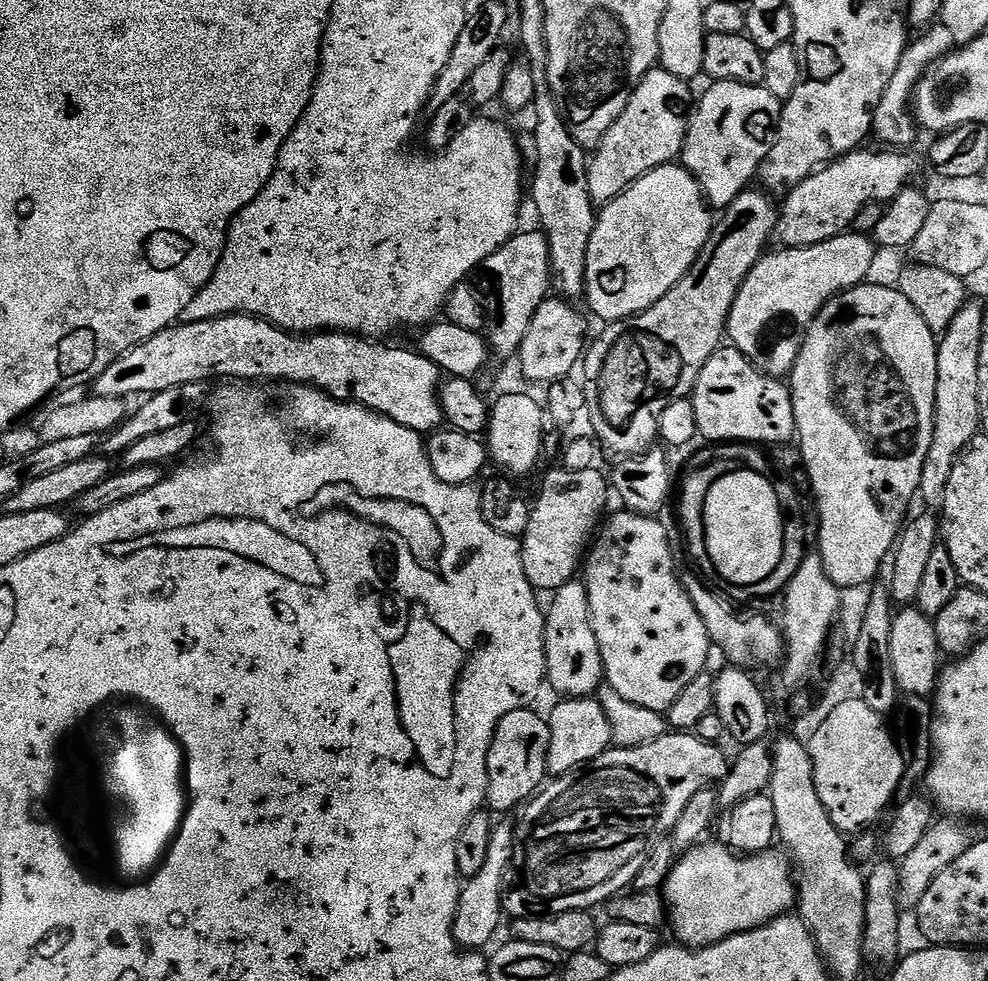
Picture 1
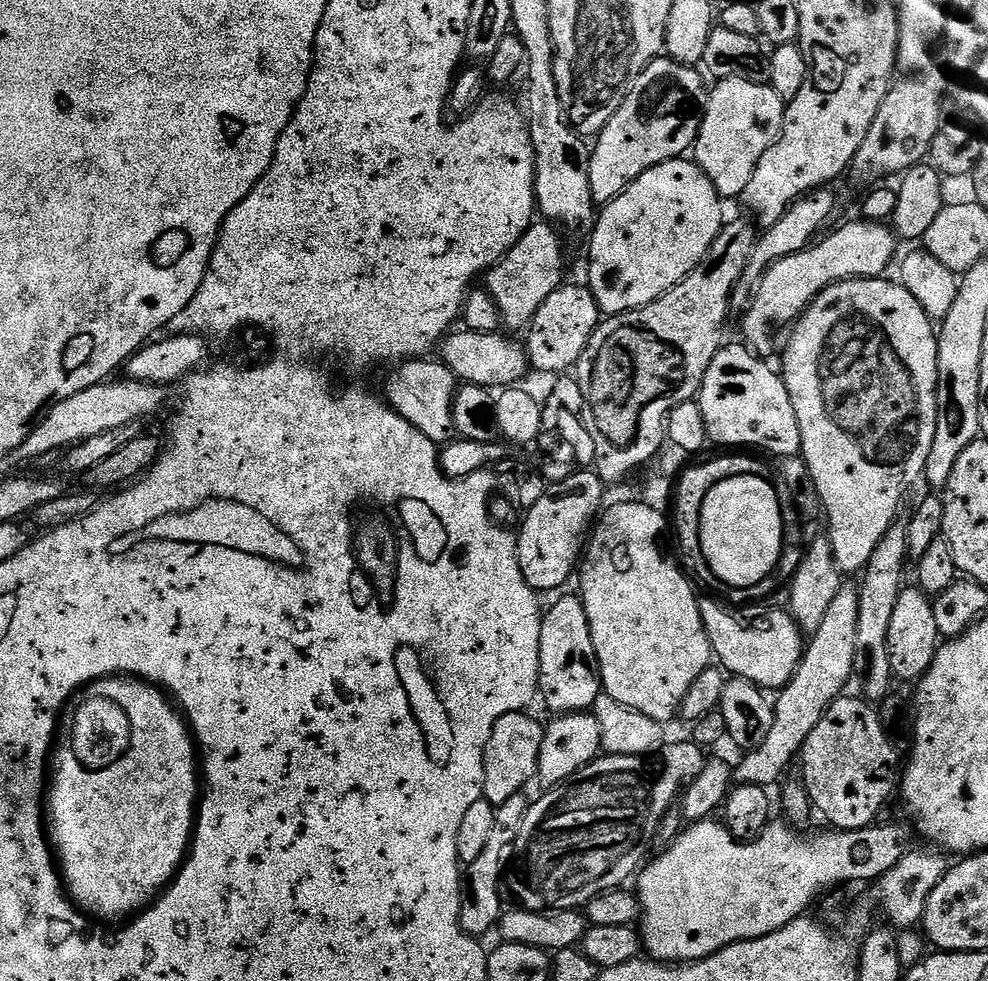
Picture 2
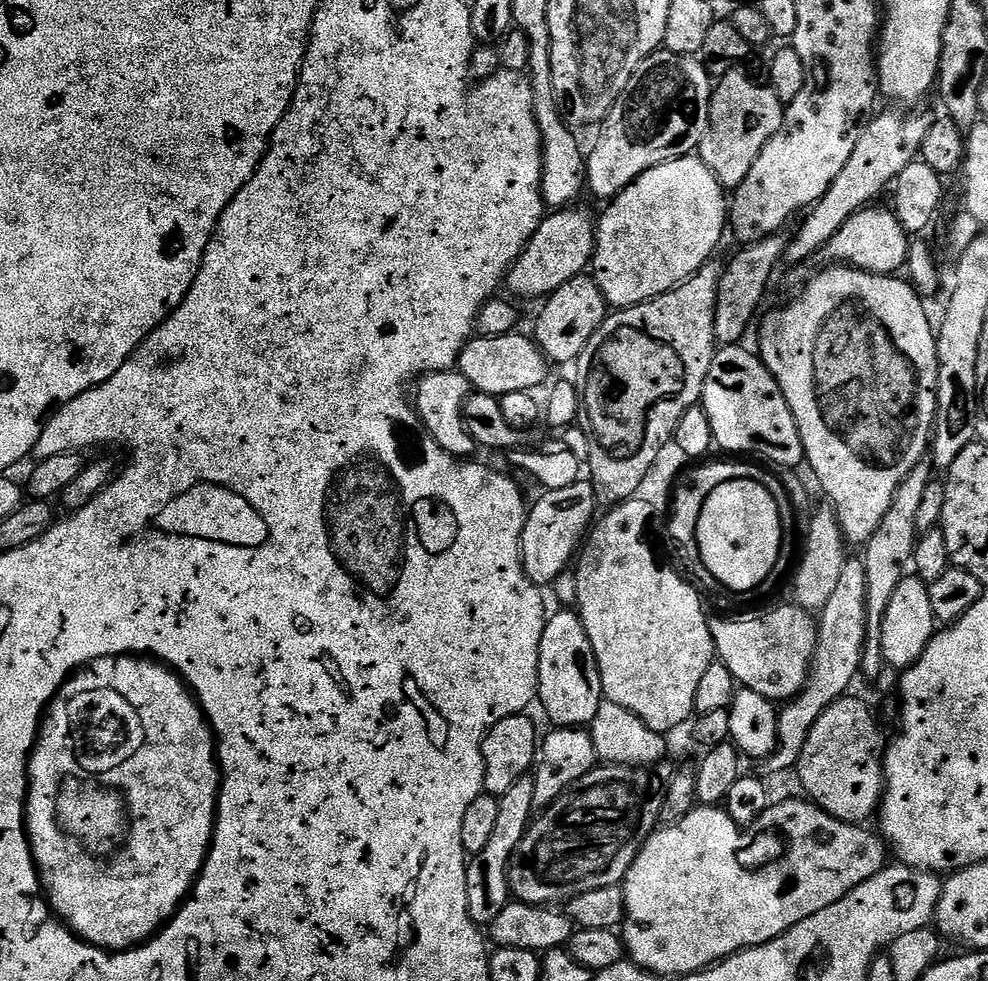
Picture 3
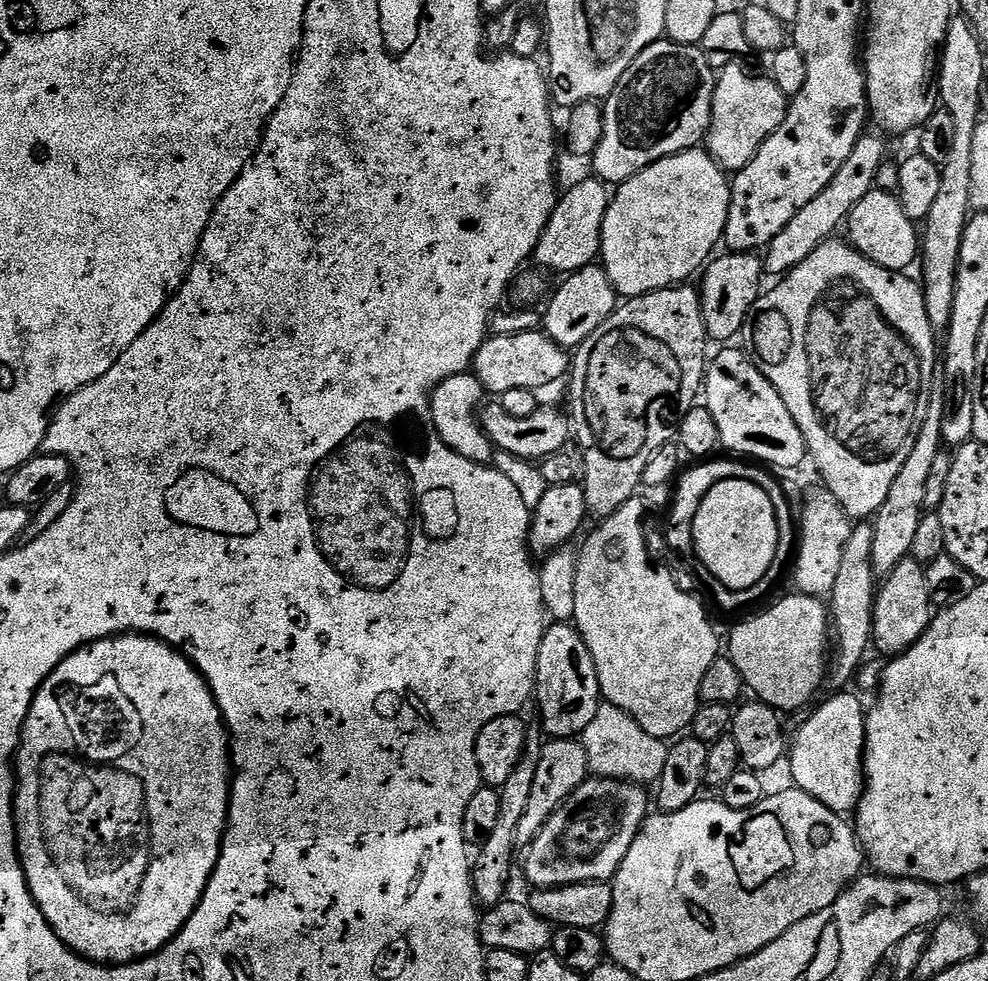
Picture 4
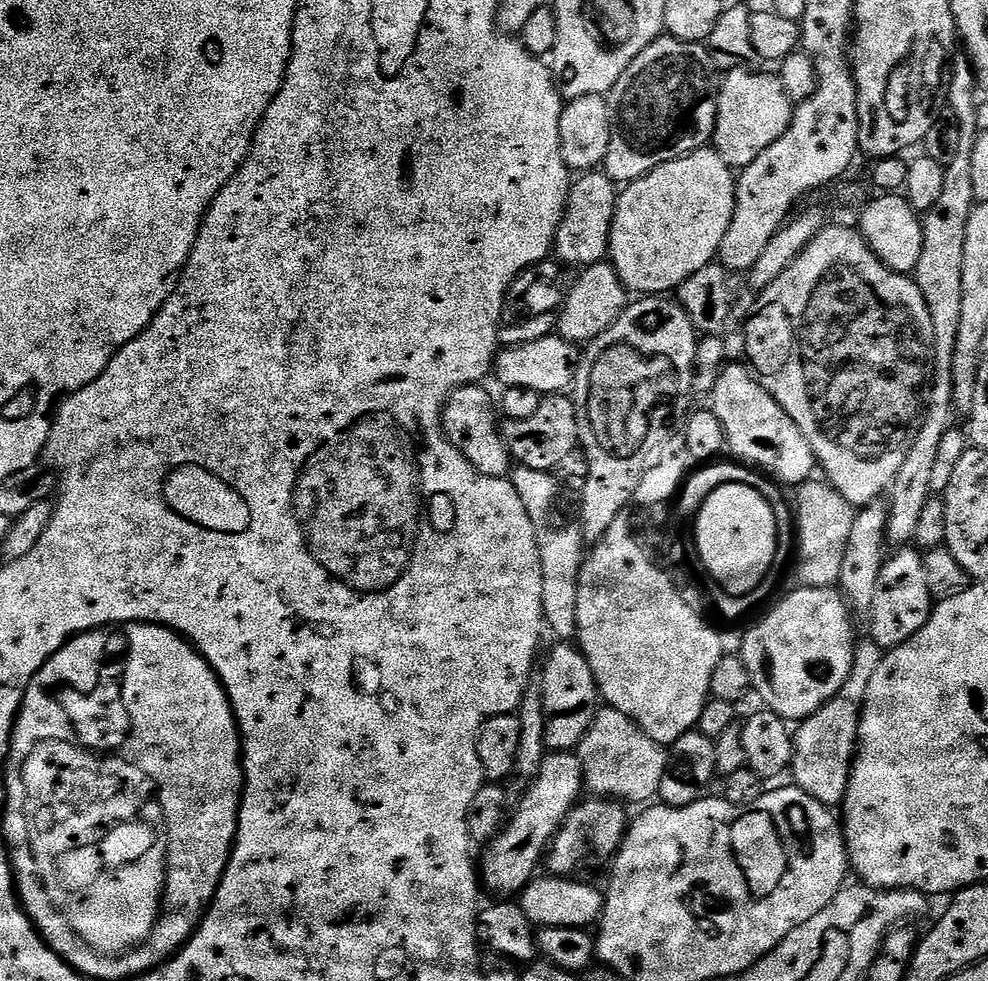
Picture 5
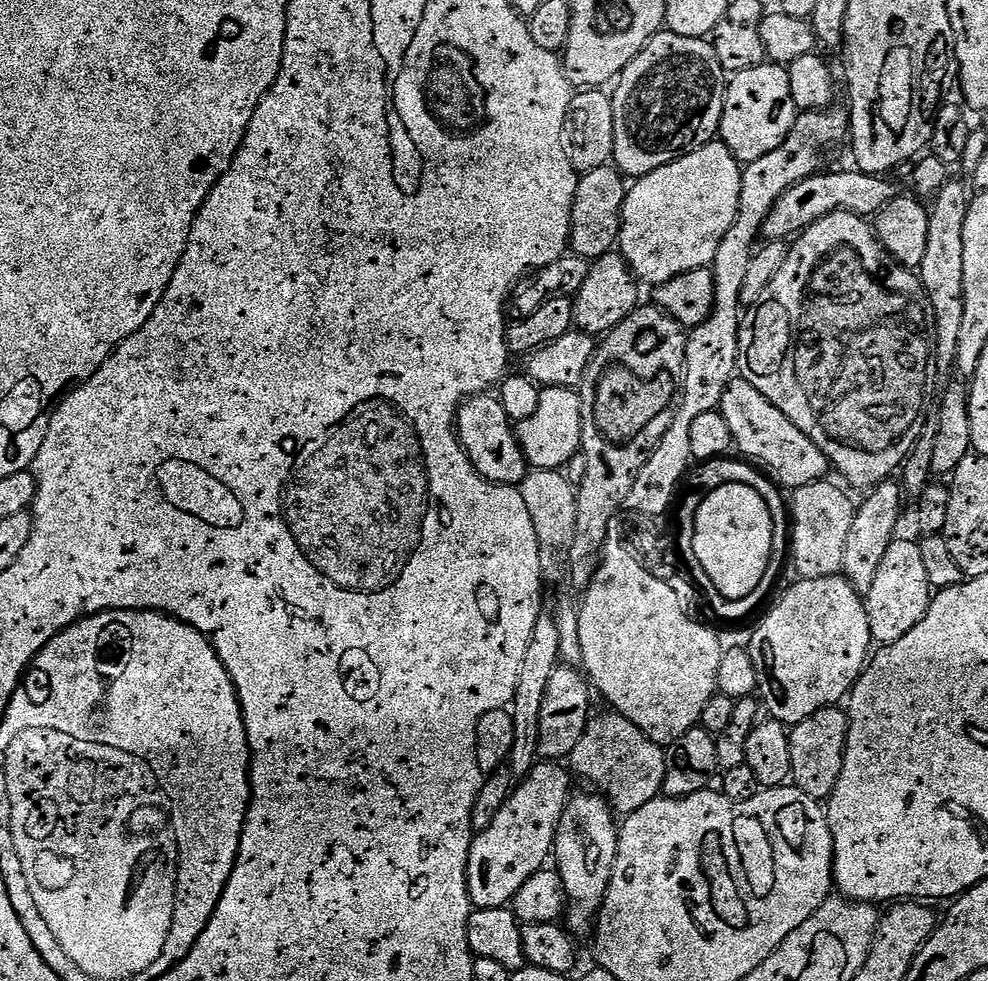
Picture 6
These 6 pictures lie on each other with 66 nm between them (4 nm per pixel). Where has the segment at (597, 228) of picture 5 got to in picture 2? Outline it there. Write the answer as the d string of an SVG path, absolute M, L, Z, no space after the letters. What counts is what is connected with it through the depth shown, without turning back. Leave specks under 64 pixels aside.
M548 222L533 223L522 234L522 238L505 256L489 268L486 273L486 291L498 306L503 327L527 329L531 324L538 306L554 294L565 283L564 252L560 240L555 236L553 225Z

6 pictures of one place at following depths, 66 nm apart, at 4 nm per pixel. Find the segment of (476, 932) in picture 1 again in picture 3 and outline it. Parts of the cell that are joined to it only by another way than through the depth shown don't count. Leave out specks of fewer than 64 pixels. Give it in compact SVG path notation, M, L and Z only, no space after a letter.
M532 774L518 778L518 782L514 782L514 786L506 790L506 794L498 797L498 819L494 825L494 835L482 851L475 853L467 861L466 906L470 910L470 918L474 923L491 926L494 918L498 918L498 914L502 914L502 910L510 902L508 870L536 811L534 775Z

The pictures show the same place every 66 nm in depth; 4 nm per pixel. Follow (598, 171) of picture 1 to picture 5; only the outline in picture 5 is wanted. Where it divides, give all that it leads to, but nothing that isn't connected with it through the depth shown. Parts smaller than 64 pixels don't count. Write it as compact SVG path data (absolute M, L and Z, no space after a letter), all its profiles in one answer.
M667 34L659 36L650 46L646 46L646 50L642 50L642 54L638 54L638 58L630 62L607 97L612 112L612 133L602 168L610 179L615 180L617 185L627 186L666 162L689 156L715 137L720 97L715 66L711 51L703 43L691 44Z

